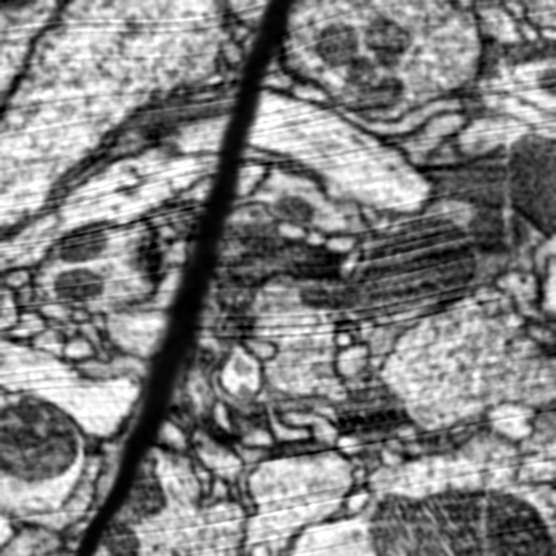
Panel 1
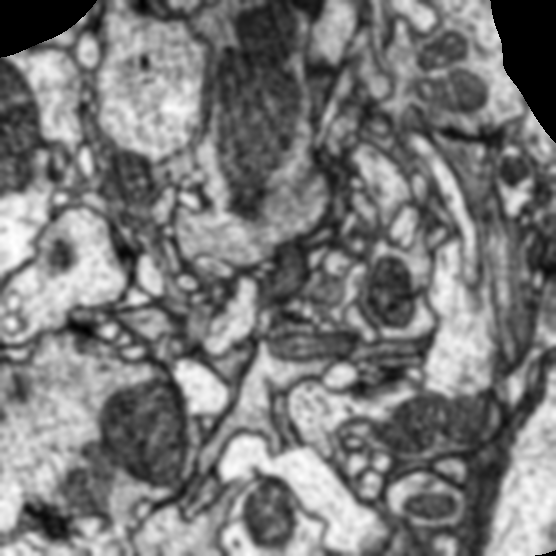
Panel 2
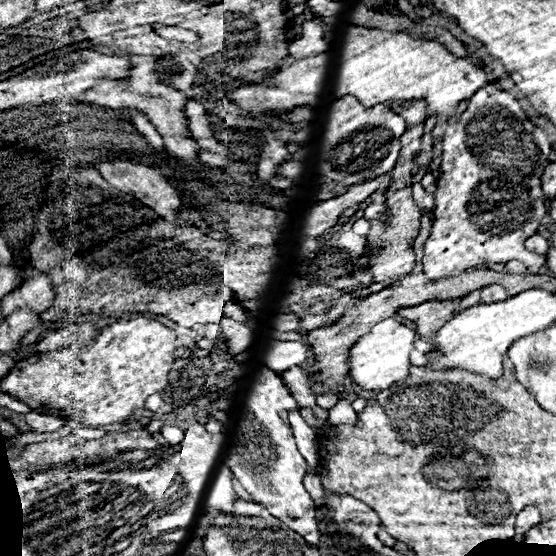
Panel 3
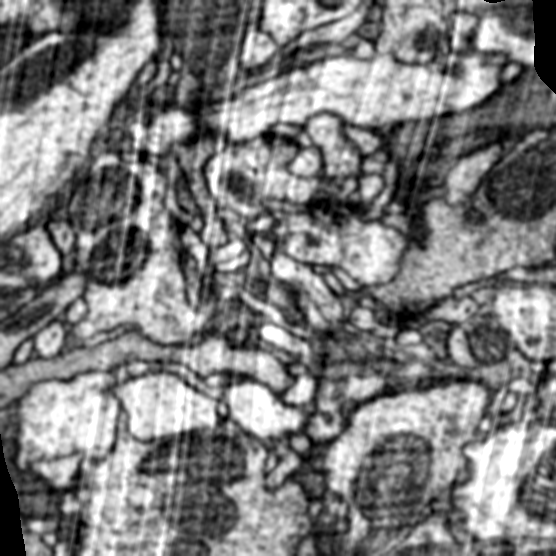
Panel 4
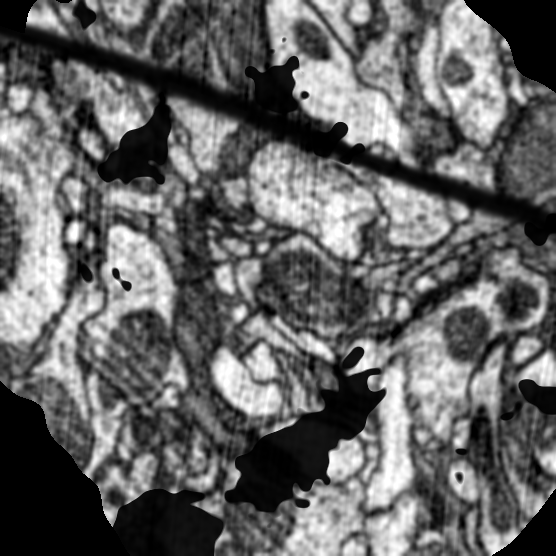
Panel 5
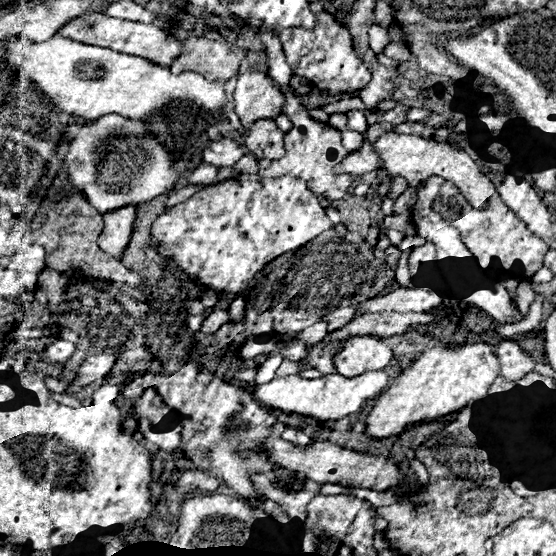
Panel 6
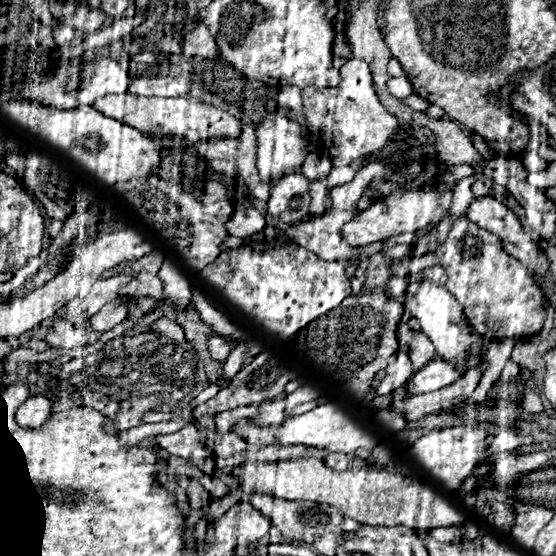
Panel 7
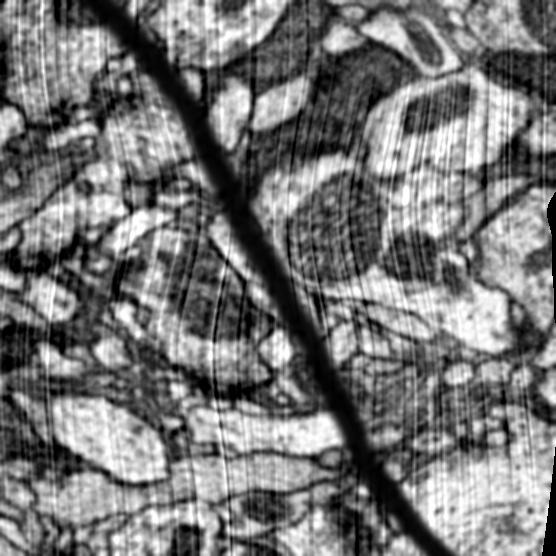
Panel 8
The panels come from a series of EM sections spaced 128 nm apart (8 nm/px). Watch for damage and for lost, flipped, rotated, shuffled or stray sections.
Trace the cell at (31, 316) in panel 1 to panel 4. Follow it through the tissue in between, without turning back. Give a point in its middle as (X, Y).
(47, 343)

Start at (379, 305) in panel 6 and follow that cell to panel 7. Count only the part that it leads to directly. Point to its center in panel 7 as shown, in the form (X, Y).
(437, 376)

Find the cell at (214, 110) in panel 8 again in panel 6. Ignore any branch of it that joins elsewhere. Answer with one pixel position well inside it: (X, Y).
(256, 96)

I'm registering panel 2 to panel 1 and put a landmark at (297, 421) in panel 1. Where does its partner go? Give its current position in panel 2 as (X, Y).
(136, 250)

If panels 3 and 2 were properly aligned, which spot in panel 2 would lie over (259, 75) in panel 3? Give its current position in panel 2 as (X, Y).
(429, 119)

